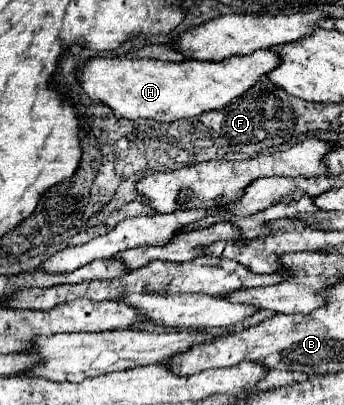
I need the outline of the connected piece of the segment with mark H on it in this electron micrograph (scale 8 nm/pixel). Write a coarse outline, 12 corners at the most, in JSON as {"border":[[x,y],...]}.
{"border":[[274,50],[222,62],[92,58],[82,88],[118,116],[174,122],[260,84]]}

